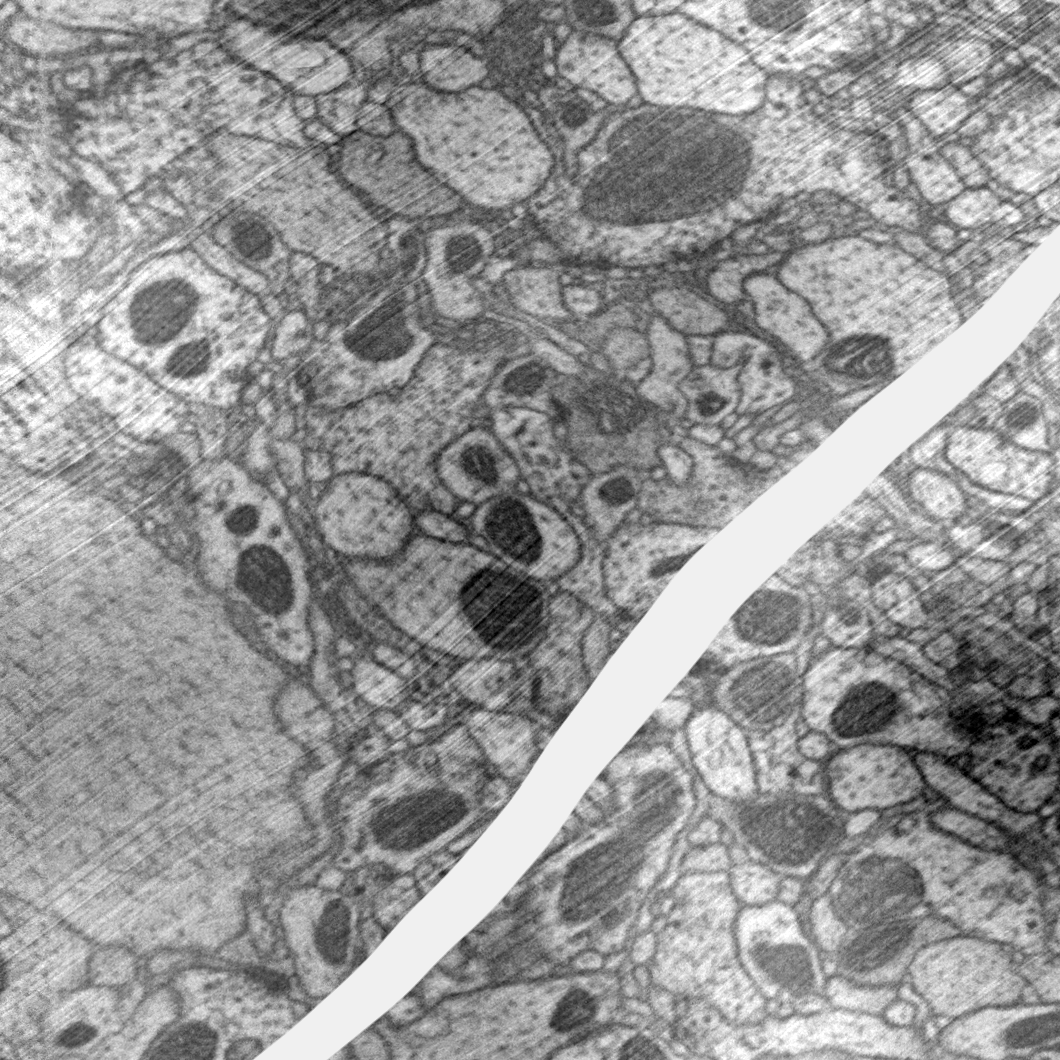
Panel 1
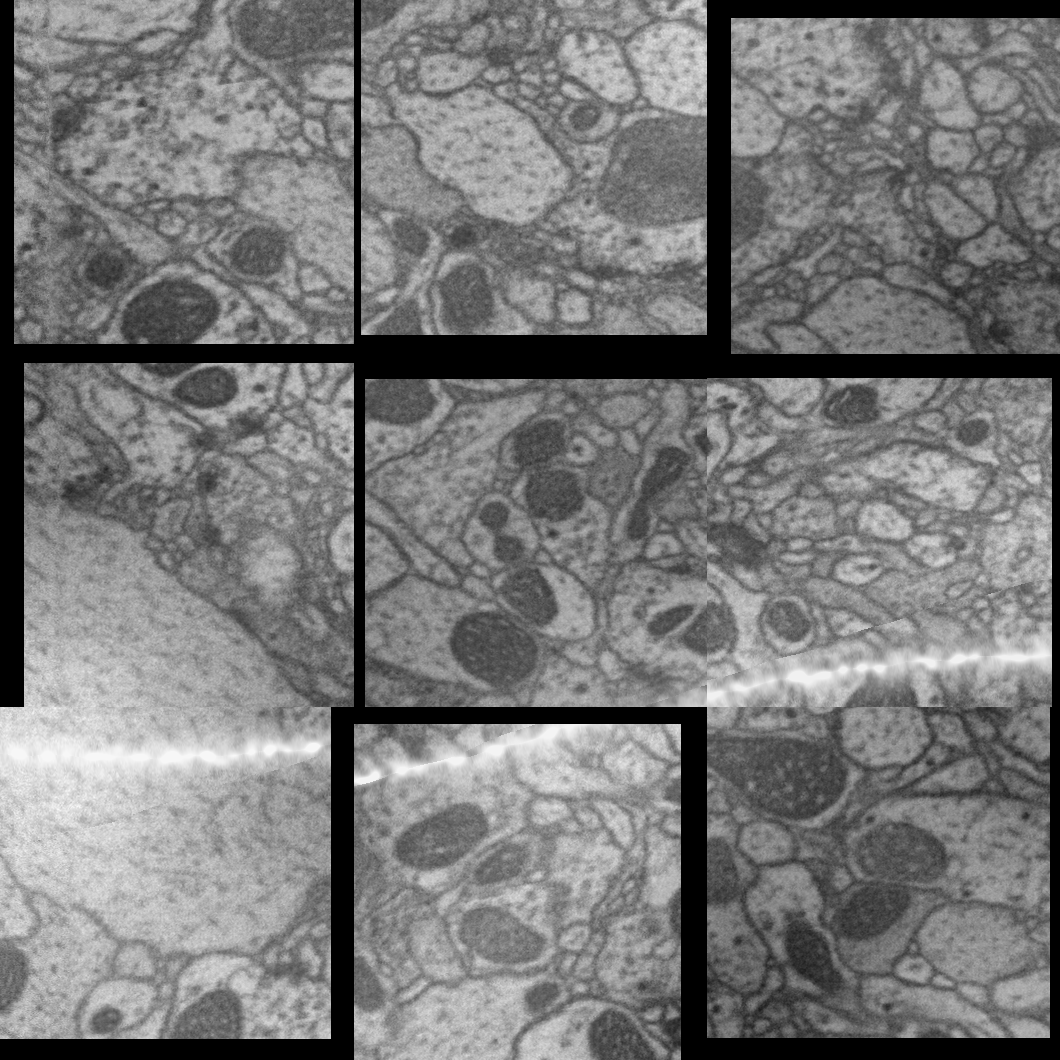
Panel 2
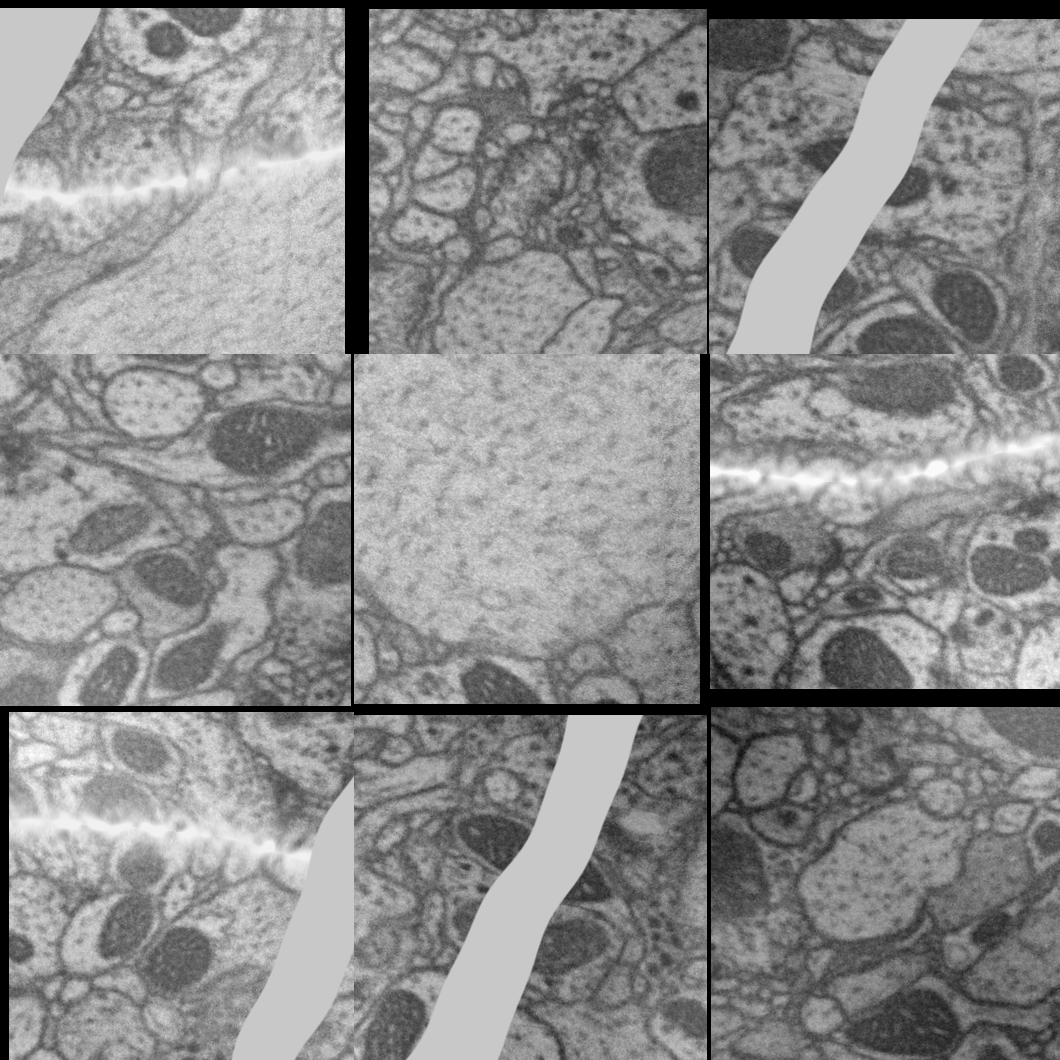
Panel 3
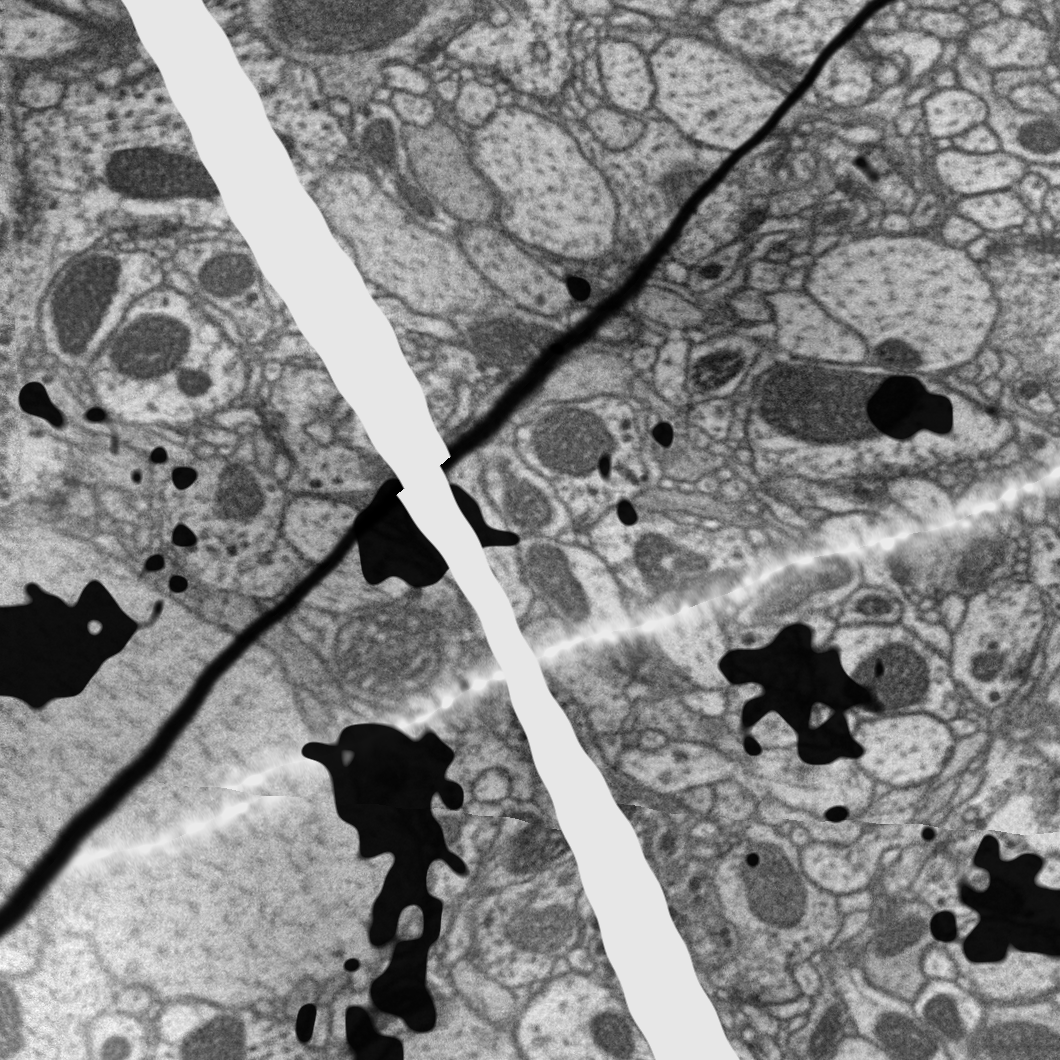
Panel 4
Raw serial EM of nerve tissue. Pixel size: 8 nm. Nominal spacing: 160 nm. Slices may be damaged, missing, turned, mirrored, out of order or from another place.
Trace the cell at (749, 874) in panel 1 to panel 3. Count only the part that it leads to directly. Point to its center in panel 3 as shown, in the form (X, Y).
(263, 523)

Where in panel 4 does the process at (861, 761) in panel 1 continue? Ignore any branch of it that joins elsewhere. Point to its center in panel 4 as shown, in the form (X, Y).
(904, 751)

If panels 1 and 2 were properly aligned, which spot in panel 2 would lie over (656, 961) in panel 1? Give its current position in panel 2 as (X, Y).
(628, 943)

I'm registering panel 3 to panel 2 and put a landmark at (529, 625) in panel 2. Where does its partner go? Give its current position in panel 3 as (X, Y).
(142, 943)

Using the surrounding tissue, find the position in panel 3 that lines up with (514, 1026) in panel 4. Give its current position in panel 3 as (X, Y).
(561, 1044)

